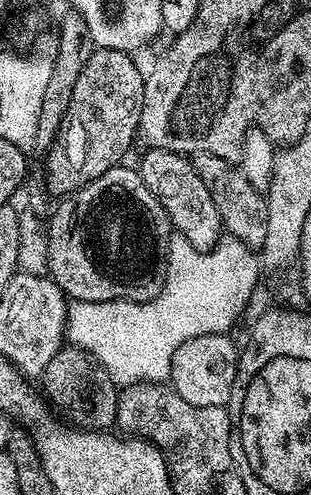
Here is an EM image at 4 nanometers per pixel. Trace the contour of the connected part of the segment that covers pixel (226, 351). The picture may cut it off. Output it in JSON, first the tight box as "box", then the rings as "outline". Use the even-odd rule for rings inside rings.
{"box":[168,334,239,407],"outline":[[[228,334],[191,337],[191,341],[183,341],[183,345],[175,349],[169,359],[171,373],[168,382],[173,383],[172,390],[183,397],[183,401],[196,407],[225,407],[228,404],[239,358],[238,344],[233,344],[229,338]]]}

